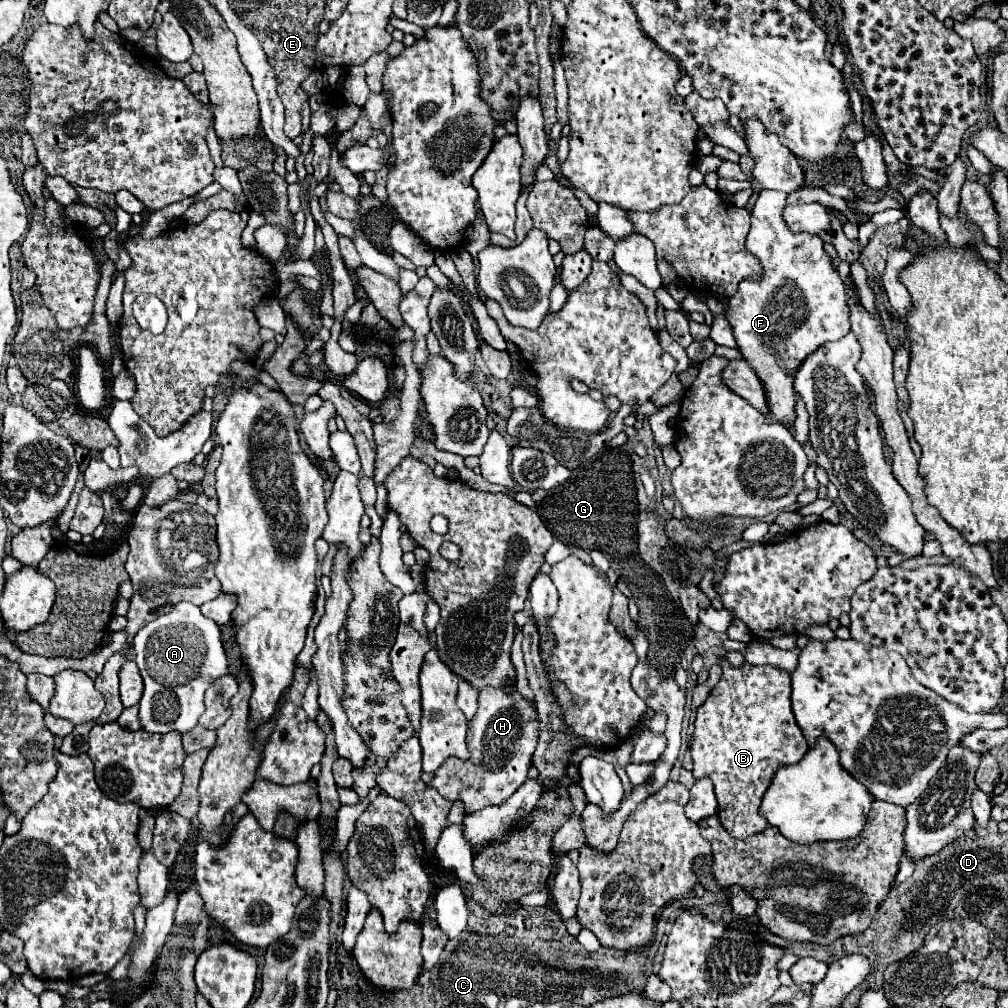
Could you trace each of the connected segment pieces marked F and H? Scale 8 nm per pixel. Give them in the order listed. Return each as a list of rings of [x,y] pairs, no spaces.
[[[760,189],[758,201],[752,209],[752,229],[746,239],[746,247],[750,253],[754,253],[760,263],[764,265],[764,277],[760,281],[742,281],[738,291],[728,301],[728,313],[726,319],[732,325],[738,349],[742,351],[748,365],[754,365],[756,375],[764,379],[764,389],[768,393],[772,417],[776,421],[782,419],[796,419],[794,413],[794,385],[792,385],[792,373],[800,367],[800,361],[808,357],[808,353],[814,353],[822,343],[826,341],[838,341],[850,331],[848,321],[848,305],[846,305],[846,293],[844,283],[838,277],[838,271],[832,265],[832,259],[824,253],[824,241],[820,237],[812,237],[808,233],[792,233],[786,227],[786,221],[782,217],[782,211],[786,207],[786,193],[780,191],[768,191]]]
[[[508,677],[506,687],[498,689],[486,685],[480,689],[478,711],[468,723],[466,743],[470,749],[470,759],[446,759],[430,785],[450,801],[462,799],[466,803],[466,813],[474,813],[488,805],[502,805],[526,781],[538,735],[538,711],[532,701],[518,693],[516,681]]]

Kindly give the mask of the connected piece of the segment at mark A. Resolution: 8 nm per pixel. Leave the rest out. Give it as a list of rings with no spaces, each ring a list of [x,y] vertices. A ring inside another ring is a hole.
[[[178,603],[170,613],[144,625],[134,637],[134,659],[144,679],[144,695],[140,699],[140,725],[148,733],[188,733],[204,713],[204,691],[222,675],[228,673],[226,651],[220,641],[220,625],[200,613],[192,603]]]

